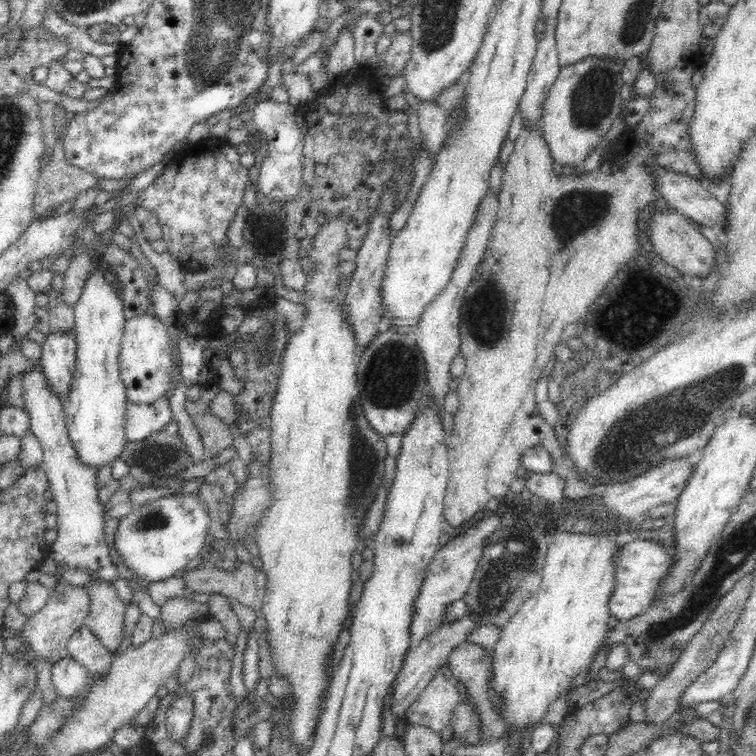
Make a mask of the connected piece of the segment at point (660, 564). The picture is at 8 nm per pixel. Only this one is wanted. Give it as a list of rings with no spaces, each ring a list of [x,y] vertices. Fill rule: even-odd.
[[[635,539],[630,544],[620,547],[620,552],[616,556],[614,590],[607,604],[611,616],[619,621],[631,620],[656,604],[656,600],[659,600],[659,594],[657,594],[659,584],[674,564],[672,555],[671,550],[653,540]]]

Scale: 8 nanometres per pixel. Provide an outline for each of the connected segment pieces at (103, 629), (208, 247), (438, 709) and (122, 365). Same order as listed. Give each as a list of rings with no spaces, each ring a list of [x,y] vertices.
[[[96,576],[94,582],[84,586],[90,597],[90,610],[84,626],[90,628],[100,643],[114,653],[124,637],[126,605],[120,600],[112,582]]]
[[[207,137],[196,143],[188,142],[180,152],[167,159],[163,173],[137,194],[136,206],[156,215],[168,252],[178,259],[185,273],[205,271],[216,262],[218,245],[224,240],[236,209],[242,204],[246,185],[250,184],[249,169],[242,166],[240,158],[237,146],[231,145],[224,137]]]
[[[451,672],[436,673],[416,702],[405,711],[410,725],[426,726],[440,737],[443,744],[452,739],[450,716],[456,704],[468,699],[468,689]]]
[[[144,313],[127,320],[119,347],[118,366],[120,378],[125,384],[127,402],[152,404],[154,400],[166,397],[174,369],[170,336],[160,319]]]

